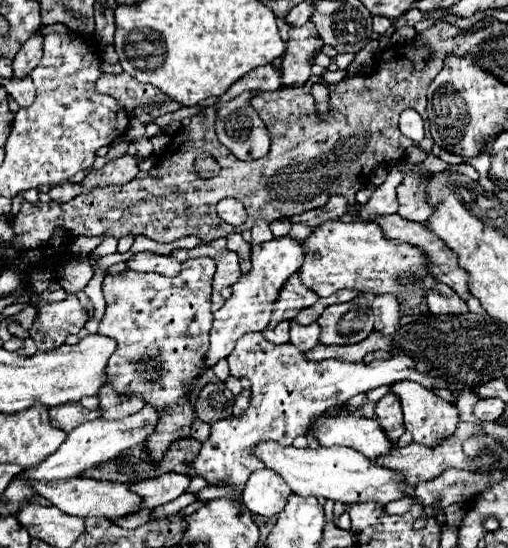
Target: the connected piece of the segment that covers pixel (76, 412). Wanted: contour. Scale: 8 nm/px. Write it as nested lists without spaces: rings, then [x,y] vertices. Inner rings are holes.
[[[64,403],[64,405],[50,409],[52,425],[66,433],[76,429],[76,425],[82,425],[84,421],[92,421],[100,417],[102,417],[102,411],[88,411],[80,403]]]

